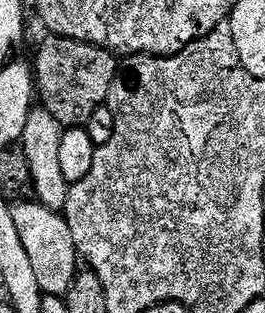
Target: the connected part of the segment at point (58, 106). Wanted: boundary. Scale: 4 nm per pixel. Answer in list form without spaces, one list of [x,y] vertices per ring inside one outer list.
[[[47,35],[47,38],[39,45],[39,54],[33,57],[33,81],[37,86],[38,100],[39,97],[43,100],[40,101],[42,108],[47,109],[49,115],[53,115],[53,119],[57,119],[59,125],[64,127],[86,126],[93,111],[97,111],[97,107],[106,102],[120,68],[116,54],[110,49],[103,49],[100,45],[90,45],[88,41]]]

